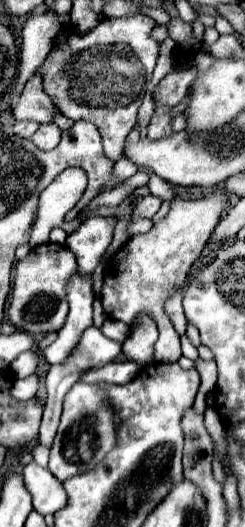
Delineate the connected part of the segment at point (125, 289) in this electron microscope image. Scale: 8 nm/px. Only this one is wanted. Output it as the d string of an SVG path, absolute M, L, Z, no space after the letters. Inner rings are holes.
M219 186L199 200L171 202L171 210L161 222L157 222L147 234L131 236L107 264L105 282L101 288L101 304L107 316L127 324L131 324L131 320L135 320L139 312L151 316L159 328L159 340L155 342L157 362L177 362L181 358L179 334L165 314L163 304L185 284L191 264L201 254L201 248L207 244L209 234L213 232L221 214L227 210L229 198L229 190Z

